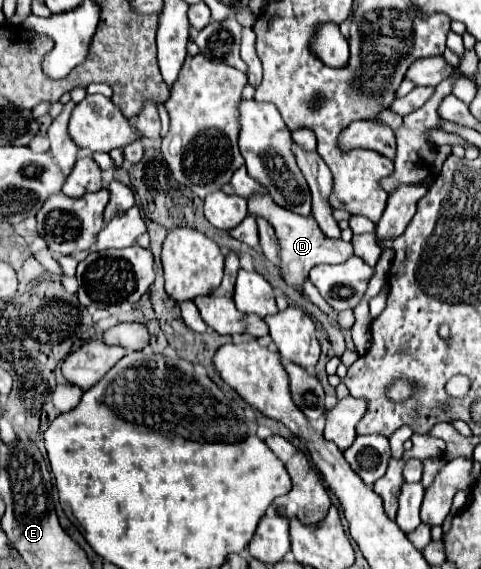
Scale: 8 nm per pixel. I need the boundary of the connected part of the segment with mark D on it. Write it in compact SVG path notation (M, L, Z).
M254 193L254 195L248 197L248 213L266 219L274 227L276 237L278 237L280 247L282 247L282 253L280 253L280 257L282 257L282 277L288 285L302 285L308 271L314 265L344 263L354 255L354 247L352 247L350 241L324 237L324 233L320 233L320 227L316 225L316 221L312 221L312 217L300 217L296 213L288 213L286 209L280 209L272 201L272 197L268 197L266 193L264 195Z

